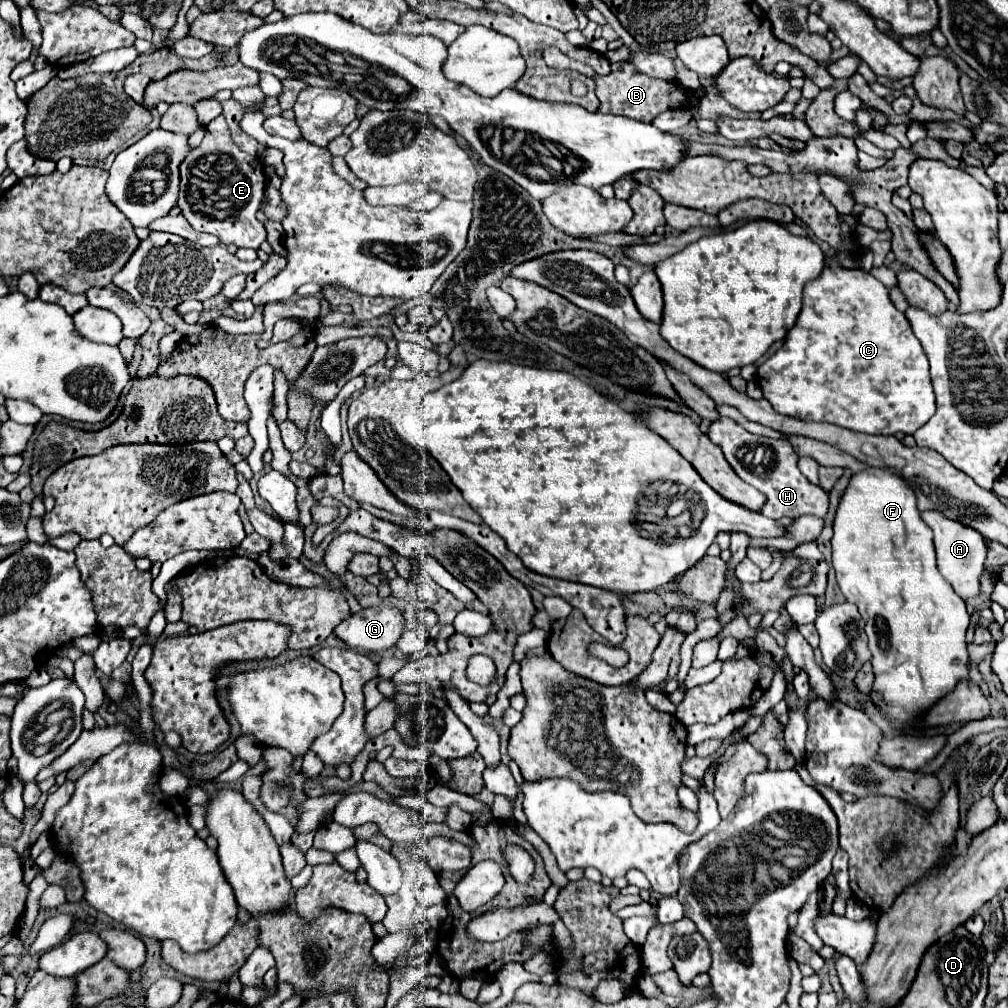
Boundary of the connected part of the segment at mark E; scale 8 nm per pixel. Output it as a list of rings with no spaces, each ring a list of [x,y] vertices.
[[[222,115],[206,125],[206,135],[200,147],[180,165],[180,179],[178,207],[194,229],[216,235],[224,245],[260,247],[266,239],[266,229],[256,219],[256,211],[264,197],[264,165],[258,157],[242,153],[234,145]]]

